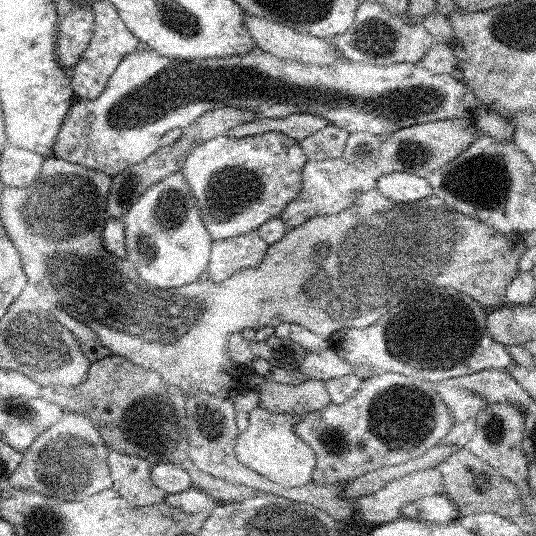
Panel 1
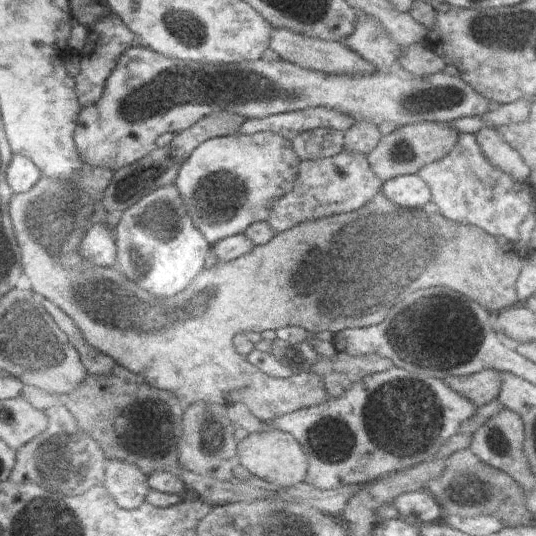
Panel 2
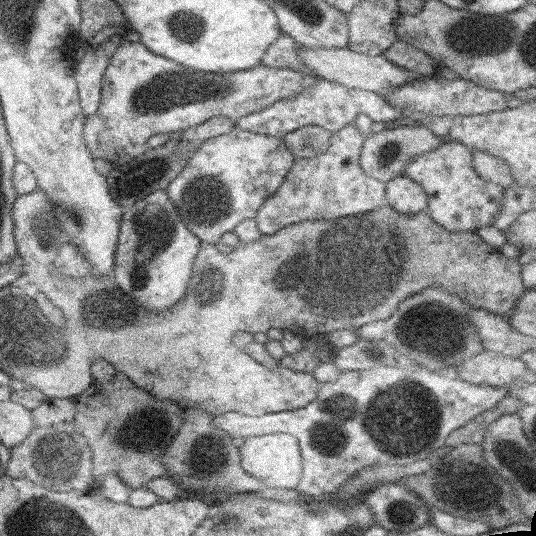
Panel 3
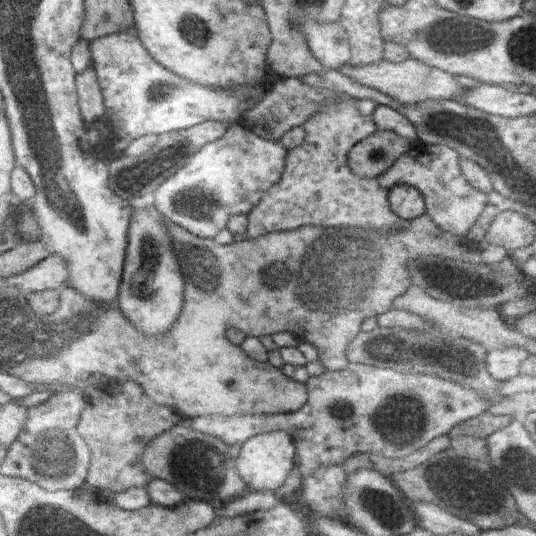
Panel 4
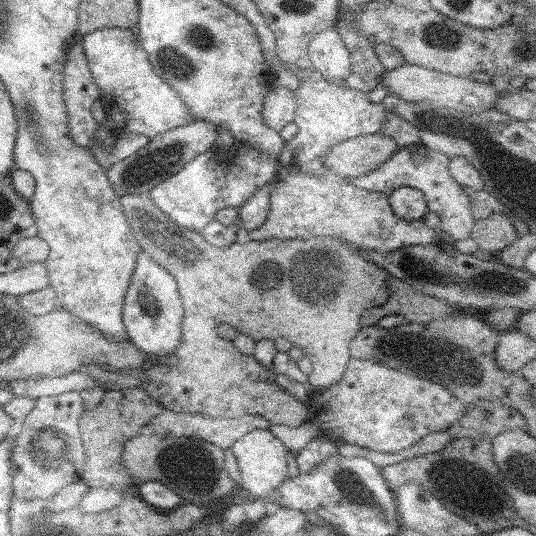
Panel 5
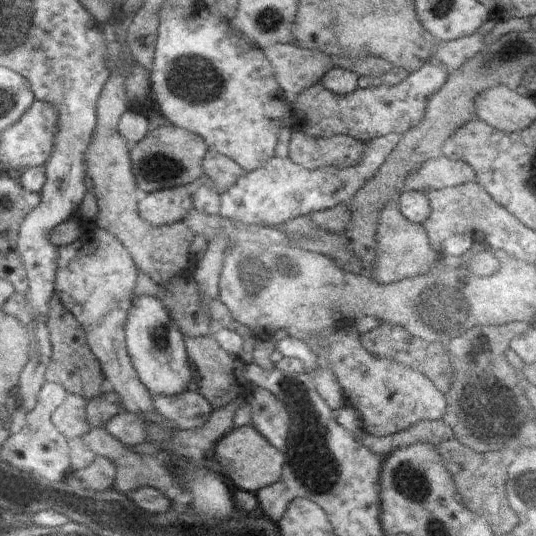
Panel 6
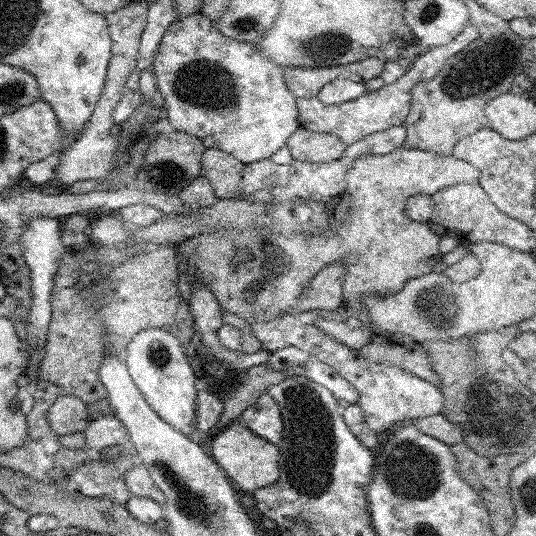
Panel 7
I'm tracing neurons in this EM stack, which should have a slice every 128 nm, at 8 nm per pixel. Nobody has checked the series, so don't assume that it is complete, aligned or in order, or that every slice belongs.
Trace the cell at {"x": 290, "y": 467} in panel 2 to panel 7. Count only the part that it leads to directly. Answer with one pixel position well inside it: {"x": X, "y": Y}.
{"x": 251, "y": 462}

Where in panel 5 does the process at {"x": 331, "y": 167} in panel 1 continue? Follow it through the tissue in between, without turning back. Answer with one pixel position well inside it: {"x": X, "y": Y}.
{"x": 308, "y": 201}

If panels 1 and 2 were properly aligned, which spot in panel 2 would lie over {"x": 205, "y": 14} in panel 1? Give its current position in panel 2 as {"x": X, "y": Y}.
{"x": 205, "y": 14}

